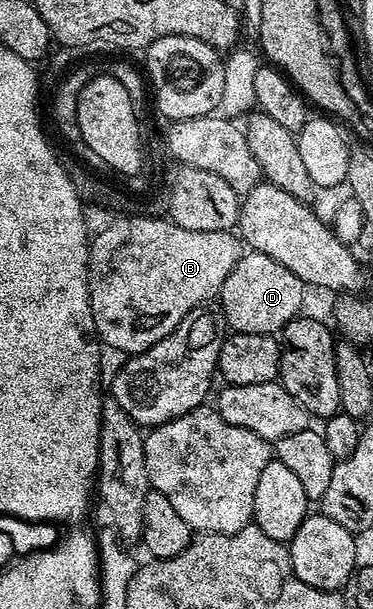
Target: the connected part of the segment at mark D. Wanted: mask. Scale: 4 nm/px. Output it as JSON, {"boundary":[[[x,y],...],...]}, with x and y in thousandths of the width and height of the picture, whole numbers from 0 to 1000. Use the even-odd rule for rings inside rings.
{"boundary":[[[662,411],[643,422],[643,429],[633,429],[622,448],[611,448],[611,455],[601,461],[590,479],[590,493],[595,491],[590,516],[603,535],[619,545],[743,552],[756,537],[772,534],[772,527],[791,524],[807,512],[799,509],[810,504],[810,478],[815,479],[815,466],[799,460],[794,448],[761,442],[761,435],[751,435],[751,429],[729,429],[729,422],[694,412]]]}

